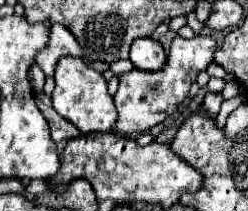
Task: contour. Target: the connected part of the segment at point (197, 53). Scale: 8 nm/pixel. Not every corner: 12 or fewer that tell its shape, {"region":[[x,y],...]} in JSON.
{"region":[[176,36],[162,70],[130,70],[116,132],[162,124],[216,52],[212,36]]}

